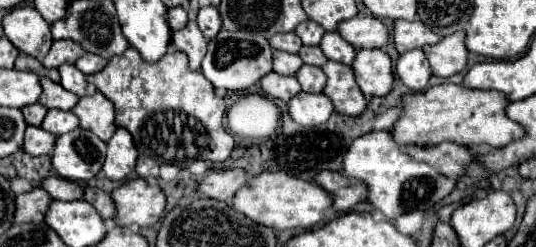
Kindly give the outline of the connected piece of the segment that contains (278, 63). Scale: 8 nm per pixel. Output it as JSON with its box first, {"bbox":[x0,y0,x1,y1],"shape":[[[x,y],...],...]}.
{"bbox":[273,51,303,75],"shape":[[[273,51],[273,71],[281,75],[295,75],[303,65],[299,55],[287,51]]]}

